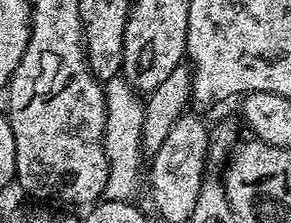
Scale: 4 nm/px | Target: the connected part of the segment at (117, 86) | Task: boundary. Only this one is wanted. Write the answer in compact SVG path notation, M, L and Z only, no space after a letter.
M121 75L111 77L104 85L104 98L108 104L108 118L104 128L104 153L110 166L104 188L105 201L132 201L136 184L140 181L140 157L142 158L142 123L144 122L144 101Z

